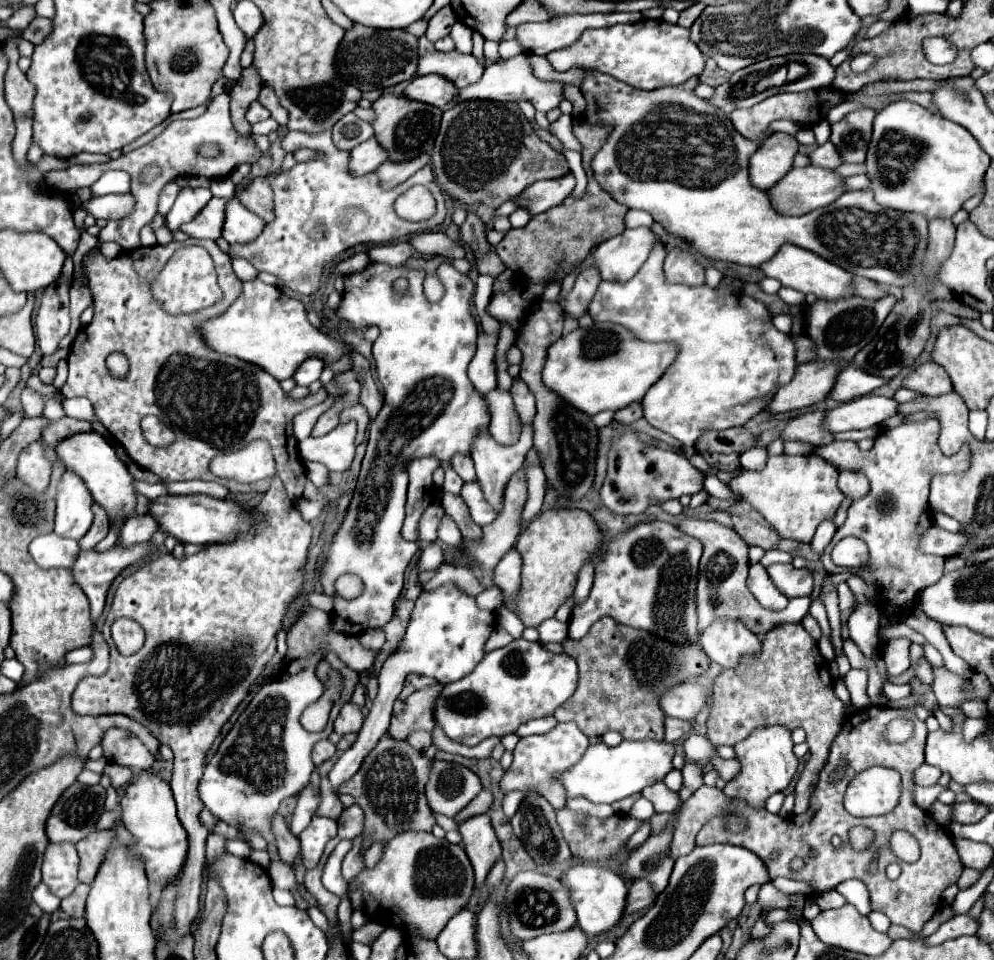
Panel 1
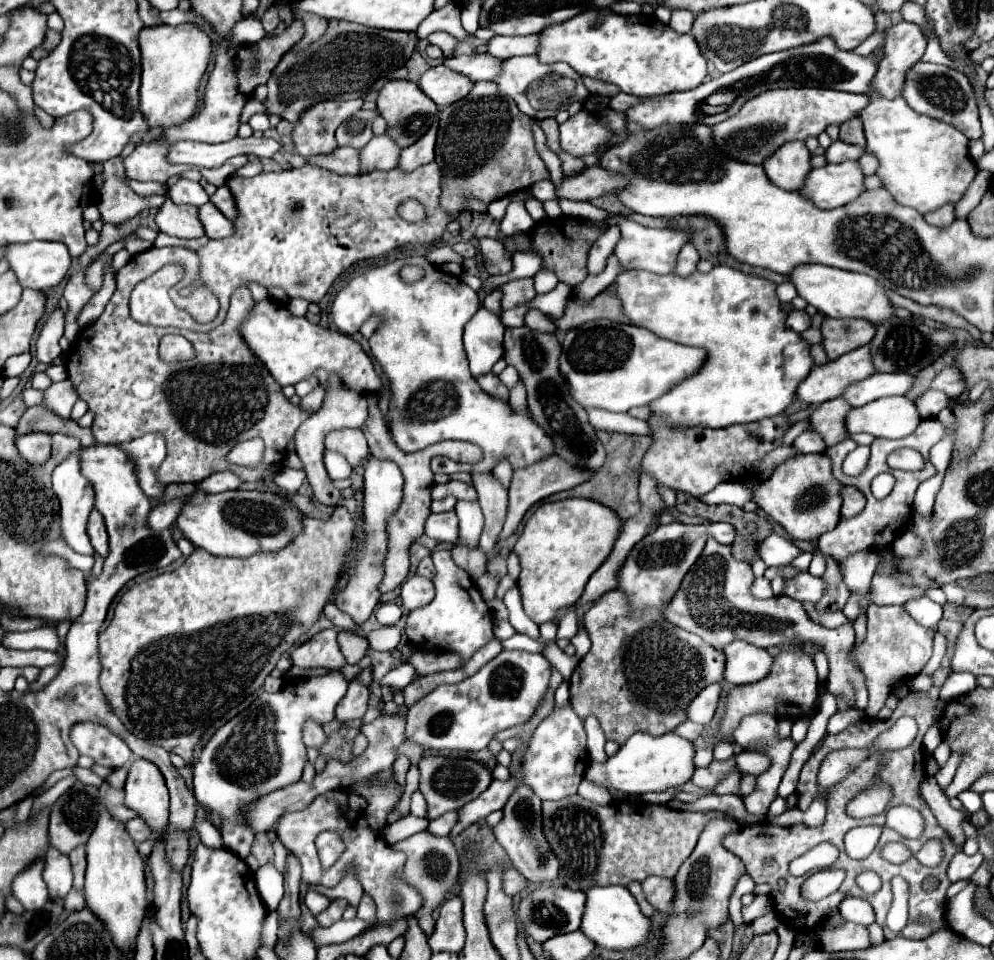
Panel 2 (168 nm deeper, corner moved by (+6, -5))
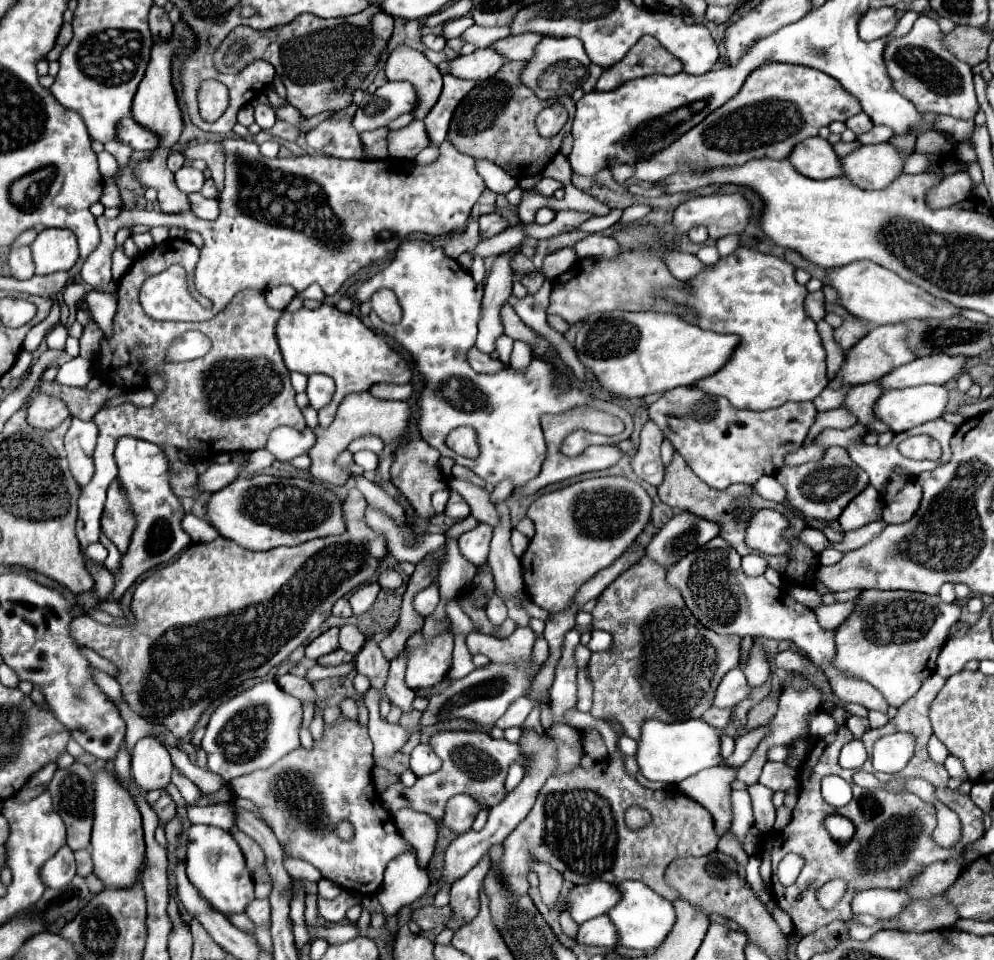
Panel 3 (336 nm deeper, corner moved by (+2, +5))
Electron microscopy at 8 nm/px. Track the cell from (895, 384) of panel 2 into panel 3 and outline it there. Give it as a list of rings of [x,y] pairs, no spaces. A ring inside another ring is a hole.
[[[923,356],[889,372],[879,380],[879,384],[887,390],[923,384],[947,384],[965,370],[967,360],[967,356]]]

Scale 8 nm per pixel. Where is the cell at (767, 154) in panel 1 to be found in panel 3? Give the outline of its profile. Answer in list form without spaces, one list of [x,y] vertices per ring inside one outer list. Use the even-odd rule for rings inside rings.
[[[807,138],[795,146],[787,158],[797,172],[813,180],[827,180],[833,176],[843,176],[841,158],[835,154],[833,146],[825,138]]]

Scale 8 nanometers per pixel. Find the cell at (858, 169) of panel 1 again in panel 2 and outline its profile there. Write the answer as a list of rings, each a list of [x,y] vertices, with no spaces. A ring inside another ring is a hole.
[[[868,153],[864,154],[859,159],[859,164],[865,176],[870,176],[875,174],[879,166],[877,158],[875,158],[875,156]]]

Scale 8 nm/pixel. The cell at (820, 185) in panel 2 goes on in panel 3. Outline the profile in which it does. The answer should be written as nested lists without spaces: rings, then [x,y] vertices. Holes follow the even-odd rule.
[[[873,144],[861,146],[849,156],[841,158],[845,176],[859,188],[879,190],[889,186],[897,176],[903,174],[903,164],[907,156],[901,154],[893,144]]]

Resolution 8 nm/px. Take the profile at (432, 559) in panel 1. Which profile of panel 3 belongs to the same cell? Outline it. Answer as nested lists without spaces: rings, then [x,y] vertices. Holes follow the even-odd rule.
[[[431,584],[431,586],[425,588],[425,590],[421,590],[421,592],[415,596],[415,600],[413,600],[415,612],[421,614],[423,618],[431,616],[433,610],[437,608],[437,604],[439,604],[439,588],[437,588],[435,584]]]

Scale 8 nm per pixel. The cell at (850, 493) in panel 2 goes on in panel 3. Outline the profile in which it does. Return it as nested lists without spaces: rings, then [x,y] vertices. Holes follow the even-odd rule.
[[[867,486],[865,492],[861,492],[847,504],[843,514],[839,516],[839,524],[843,532],[857,530],[869,522],[881,520],[881,508],[883,508],[881,494],[873,486]]]

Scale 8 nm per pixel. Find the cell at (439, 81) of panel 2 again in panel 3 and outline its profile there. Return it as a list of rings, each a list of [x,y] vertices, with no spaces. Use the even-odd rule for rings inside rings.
[[[485,48],[485,50],[475,50],[469,56],[457,56],[455,60],[451,60],[449,74],[467,80],[487,80],[503,64],[505,58],[499,52],[493,52],[493,48]]]

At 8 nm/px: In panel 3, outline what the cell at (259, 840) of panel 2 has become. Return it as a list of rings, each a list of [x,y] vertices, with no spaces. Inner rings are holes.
[[[285,858],[285,870],[289,872],[291,878],[297,878],[297,880],[311,880],[311,882],[319,882],[323,880],[323,874],[309,866],[307,862],[301,862],[301,860],[293,860],[293,858]]]

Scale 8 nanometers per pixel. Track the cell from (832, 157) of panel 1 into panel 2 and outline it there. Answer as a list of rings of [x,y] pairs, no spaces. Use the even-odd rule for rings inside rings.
[[[833,142],[827,150],[825,150],[825,158],[827,158],[827,164],[837,164],[837,162],[845,162],[845,160],[857,160],[865,154],[863,148],[859,146],[851,146],[851,144],[845,144],[845,142]]]

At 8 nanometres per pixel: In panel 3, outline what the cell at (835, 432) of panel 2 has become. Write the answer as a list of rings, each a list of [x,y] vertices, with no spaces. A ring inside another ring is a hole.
[[[877,382],[853,386],[843,402],[843,408],[853,412],[857,416],[857,420],[861,424],[865,424],[871,432],[887,432],[889,428],[885,428],[885,424],[881,424],[881,420],[877,420],[877,416],[873,416],[873,402],[877,402],[883,392],[885,390],[881,390],[881,386]]]

